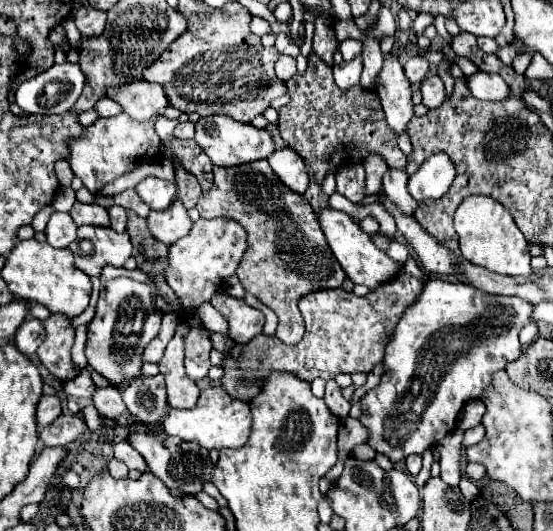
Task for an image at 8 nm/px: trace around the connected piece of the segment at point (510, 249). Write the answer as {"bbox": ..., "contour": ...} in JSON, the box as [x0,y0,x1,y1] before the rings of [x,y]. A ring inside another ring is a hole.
{"bbox":[454,195,532,277],"contour":[[[482,195],[466,197],[454,213],[454,225],[460,237],[460,253],[474,265],[492,269],[494,273],[500,275],[512,275],[512,277],[532,275],[530,267],[532,255],[528,251],[528,243],[522,231],[516,227],[510,213],[492,197],[482,197]]]}

